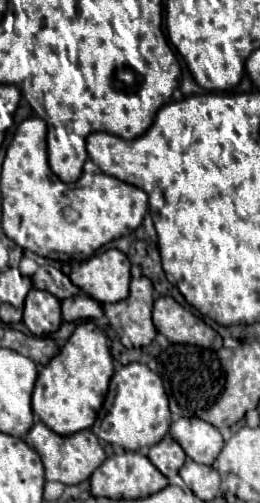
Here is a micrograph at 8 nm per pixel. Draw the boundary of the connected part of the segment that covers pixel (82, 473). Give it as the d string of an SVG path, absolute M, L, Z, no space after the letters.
M36 422L26 436L26 444L40 454L46 470L46 480L56 480L62 484L80 484L88 480L92 472L106 460L106 454L102 454L102 446L92 430L80 430L72 436L60 436L42 422Z

